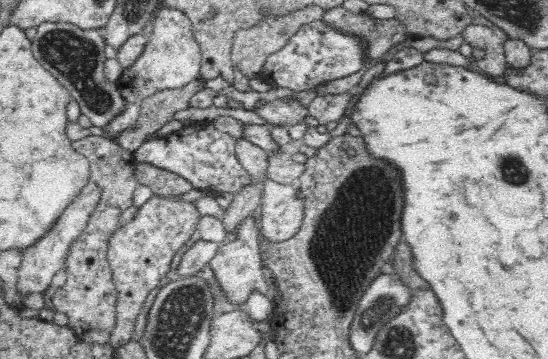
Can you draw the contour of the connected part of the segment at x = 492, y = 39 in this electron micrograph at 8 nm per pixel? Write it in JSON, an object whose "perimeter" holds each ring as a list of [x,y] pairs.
{"perimeter":[[[470,24],[461,36],[465,44],[483,52],[477,68],[483,70],[489,78],[504,82],[509,67],[504,53],[504,41],[485,25]]]}

